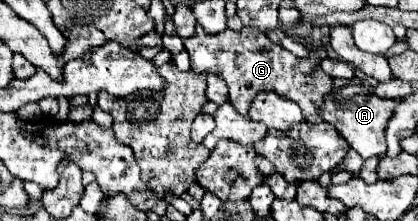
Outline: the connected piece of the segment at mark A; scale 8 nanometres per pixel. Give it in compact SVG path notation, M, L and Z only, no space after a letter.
M333 79L333 87L343 87L343 89L331 89L331 93L327 93L323 97L325 101L325 109L321 113L323 121L331 123L341 137L363 157L369 159L373 155L383 155L387 145L385 145L385 125L389 121L389 117L393 115L393 109L397 105L399 99L379 99L373 89L367 89L361 83L353 83L353 81L345 81L345 79Z

